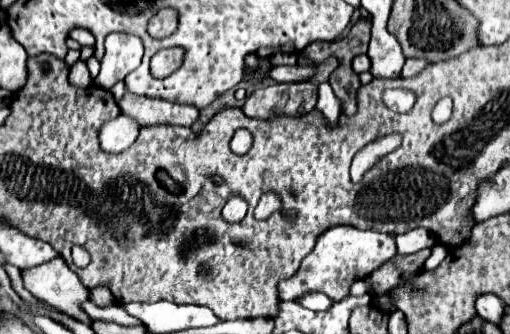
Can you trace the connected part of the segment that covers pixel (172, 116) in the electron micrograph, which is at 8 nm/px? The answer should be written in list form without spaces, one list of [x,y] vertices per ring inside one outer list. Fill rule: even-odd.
[[[127,92],[123,96],[123,114],[133,116],[141,126],[151,124],[177,124],[187,126],[197,120],[199,110],[195,106],[177,104],[161,98],[147,98],[147,96],[135,96]]]

